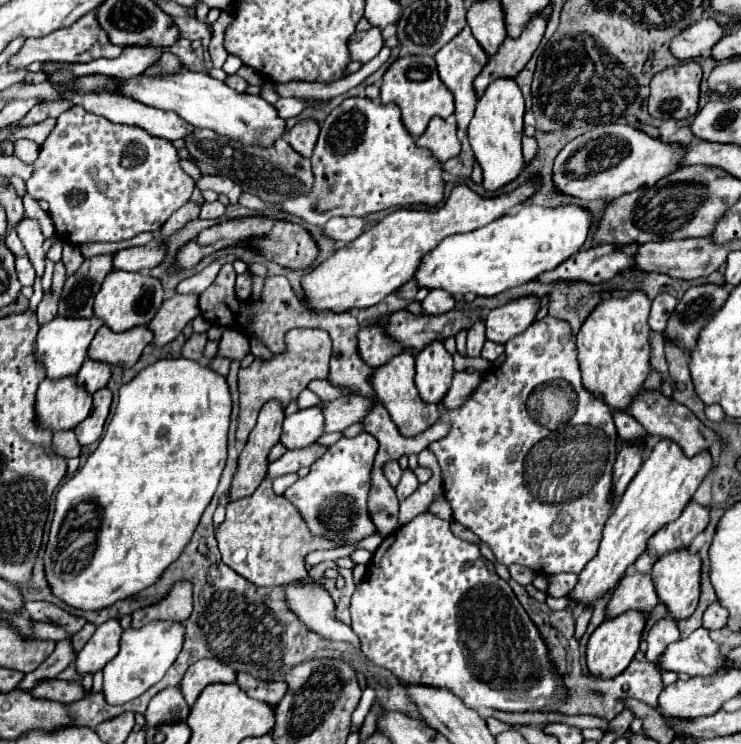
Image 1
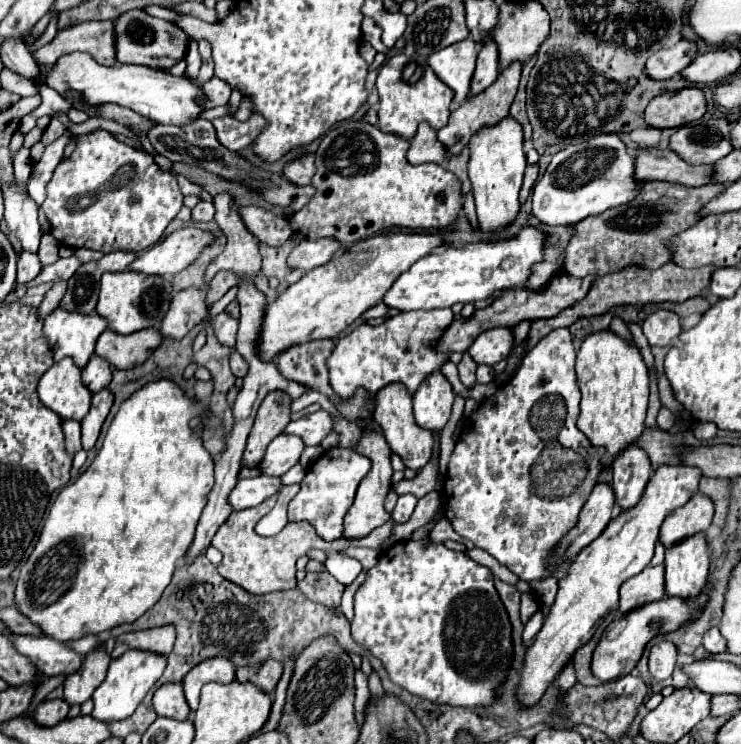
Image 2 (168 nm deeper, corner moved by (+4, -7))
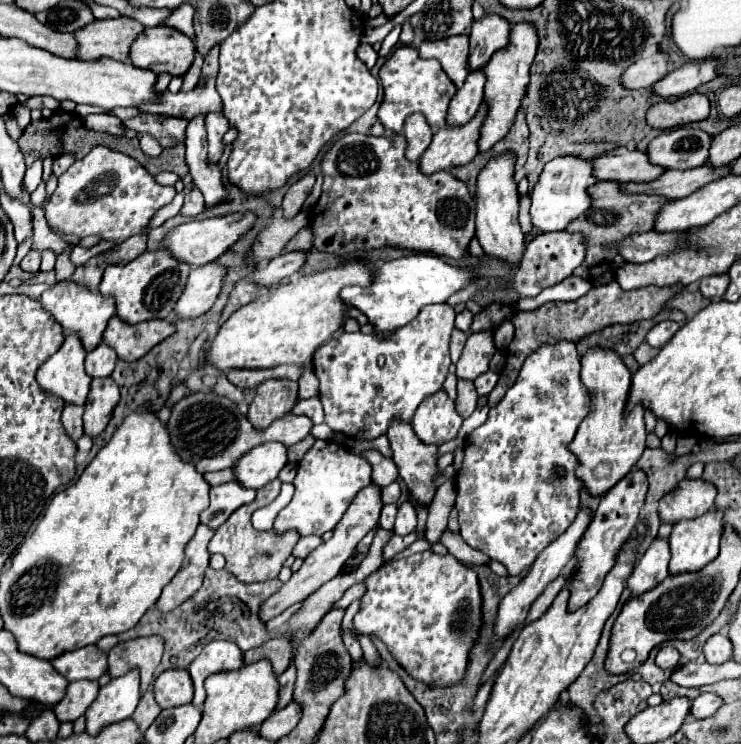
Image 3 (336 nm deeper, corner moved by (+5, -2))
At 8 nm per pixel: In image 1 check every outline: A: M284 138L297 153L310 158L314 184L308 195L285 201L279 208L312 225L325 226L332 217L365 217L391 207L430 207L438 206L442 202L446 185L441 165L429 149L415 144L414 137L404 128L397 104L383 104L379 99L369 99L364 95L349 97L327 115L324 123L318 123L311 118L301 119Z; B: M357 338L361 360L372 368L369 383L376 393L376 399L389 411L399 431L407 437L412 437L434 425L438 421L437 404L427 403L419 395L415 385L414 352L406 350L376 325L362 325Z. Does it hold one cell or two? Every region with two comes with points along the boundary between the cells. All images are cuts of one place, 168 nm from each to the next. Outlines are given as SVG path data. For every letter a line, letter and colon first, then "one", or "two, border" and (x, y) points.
A: two, border (320, 123), (319, 132), (310, 158)
B: two, border (405, 349), (382, 364), (372, 368)

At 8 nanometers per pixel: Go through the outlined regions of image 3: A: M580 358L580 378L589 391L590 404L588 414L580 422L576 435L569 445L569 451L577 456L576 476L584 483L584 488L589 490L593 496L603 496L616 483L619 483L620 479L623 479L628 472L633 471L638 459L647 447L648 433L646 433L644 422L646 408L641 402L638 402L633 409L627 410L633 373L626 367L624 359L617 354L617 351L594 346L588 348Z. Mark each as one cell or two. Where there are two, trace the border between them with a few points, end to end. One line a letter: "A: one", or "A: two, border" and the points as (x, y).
A: one

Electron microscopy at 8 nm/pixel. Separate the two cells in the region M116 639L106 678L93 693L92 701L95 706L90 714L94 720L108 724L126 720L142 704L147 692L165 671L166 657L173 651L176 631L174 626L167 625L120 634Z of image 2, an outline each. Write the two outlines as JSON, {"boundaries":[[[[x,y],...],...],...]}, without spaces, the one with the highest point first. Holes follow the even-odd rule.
{"boundaries":[[[[167,625],[120,634],[116,639],[115,648],[110,655],[112,659],[117,659],[128,651],[145,651],[167,657],[173,651],[176,631],[174,631],[174,626]]],[[[128,651],[123,656],[112,659],[104,682],[93,693],[92,701],[95,706],[90,716],[94,720],[108,724],[126,720],[142,704],[147,692],[163,675],[165,668],[165,656],[153,655],[145,651]]]]}

